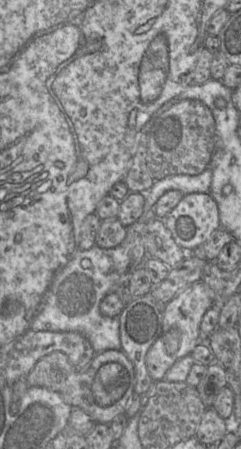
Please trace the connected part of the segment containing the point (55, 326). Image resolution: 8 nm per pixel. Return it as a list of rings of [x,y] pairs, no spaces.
[[[207,167],[198,175],[175,174],[155,180],[145,193],[143,215],[132,225],[126,227],[127,235],[115,248],[101,248],[94,245],[88,250],[78,250],[67,265],[55,276],[46,299],[34,317],[30,329],[33,331],[73,331],[85,336],[95,353],[108,349],[121,349],[119,318],[100,313],[99,305],[108,293],[114,293],[120,286],[128,285],[132,273],[142,266],[147,253],[144,248],[145,223],[152,215],[157,200],[169,190],[178,190],[184,195],[191,193],[210,193],[212,168]]]

